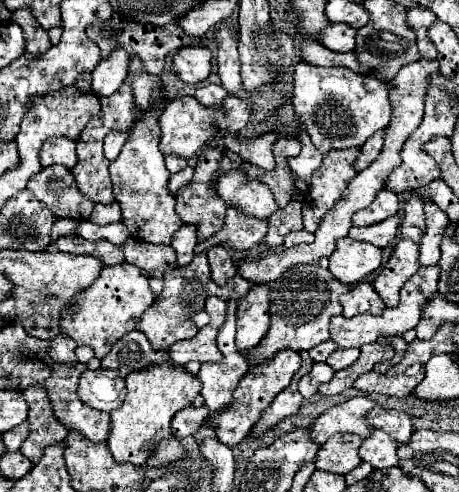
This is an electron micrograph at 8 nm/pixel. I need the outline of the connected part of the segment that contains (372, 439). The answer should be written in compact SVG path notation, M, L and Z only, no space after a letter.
M373 430L373 434L363 440L363 444L359 448L359 456L363 462L369 462L373 468L383 470L383 468L399 464L399 458L397 458L399 446L401 444L397 440L393 440L387 432Z

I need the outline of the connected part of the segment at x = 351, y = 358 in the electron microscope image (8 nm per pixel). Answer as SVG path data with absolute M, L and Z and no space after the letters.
M337 348L337 350L327 358L327 364L329 364L333 370L343 370L343 368L347 368L349 364L353 364L357 358L359 358L359 350L357 350L357 348Z

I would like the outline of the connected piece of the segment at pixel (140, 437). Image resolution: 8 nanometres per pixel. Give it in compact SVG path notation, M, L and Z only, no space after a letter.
M163 362L131 372L125 378L125 384L127 396L123 400L123 406L111 412L111 436L107 440L107 448L117 462L143 466L151 450L155 450L155 446L171 434L169 422L175 412L191 406L193 398L201 392L201 382L183 366Z

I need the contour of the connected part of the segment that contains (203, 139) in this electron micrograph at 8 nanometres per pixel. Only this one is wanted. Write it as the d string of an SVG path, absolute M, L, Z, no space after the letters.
M181 96L177 100L167 100L165 98L165 112L159 118L159 126L161 126L161 152L163 154L177 154L183 158L193 158L199 156L199 152L203 150L203 146L207 146L207 142L213 142L217 138L223 138L225 134L235 134L241 128L245 128L245 124L249 122L253 108L249 100L237 98L237 96L229 96L223 102L223 108L215 110L215 108L203 108L195 98L191 96Z

